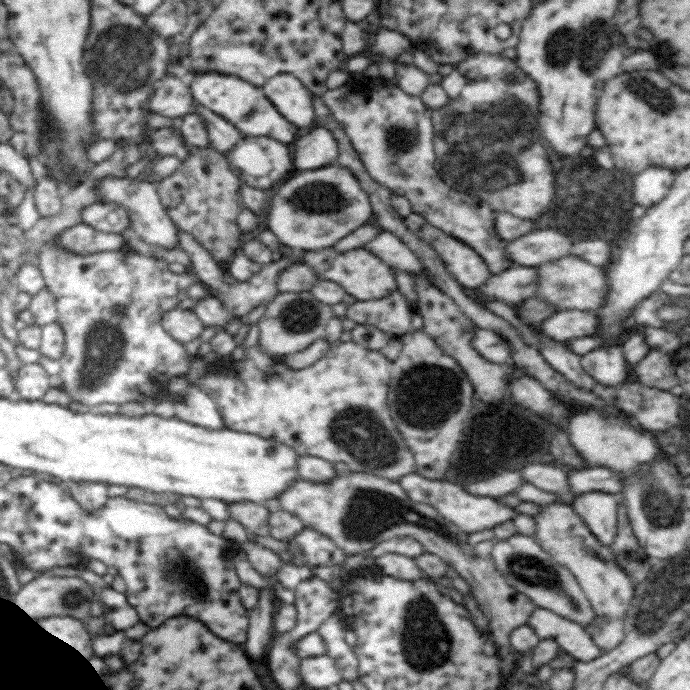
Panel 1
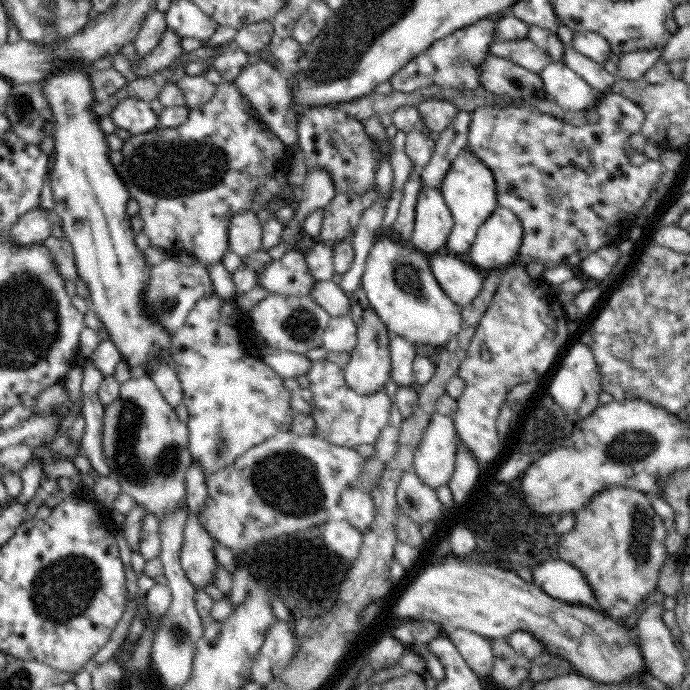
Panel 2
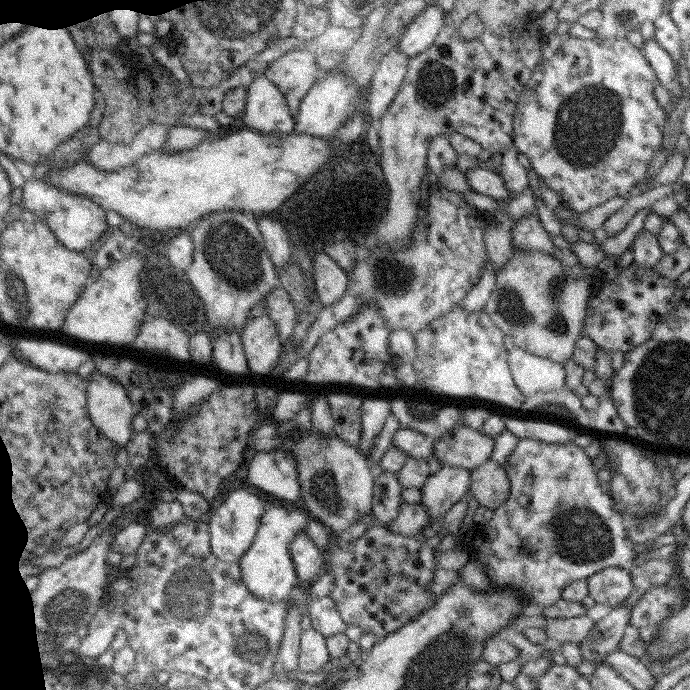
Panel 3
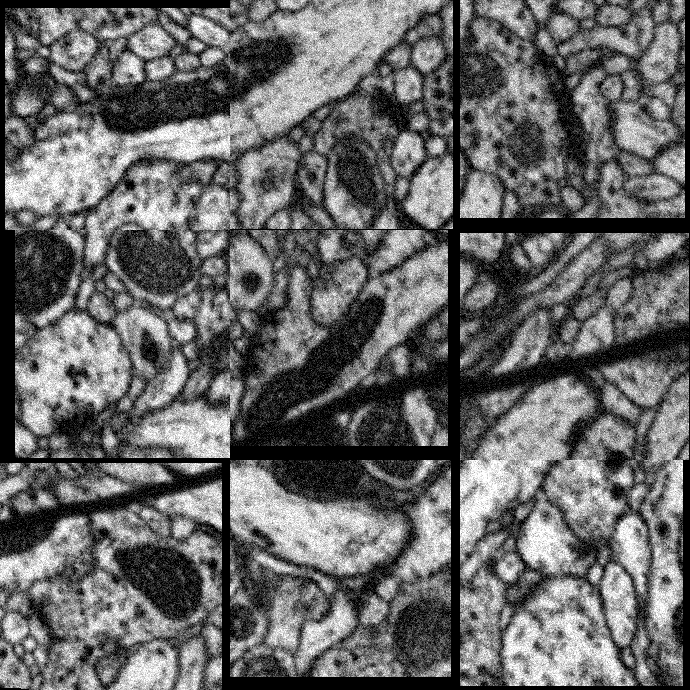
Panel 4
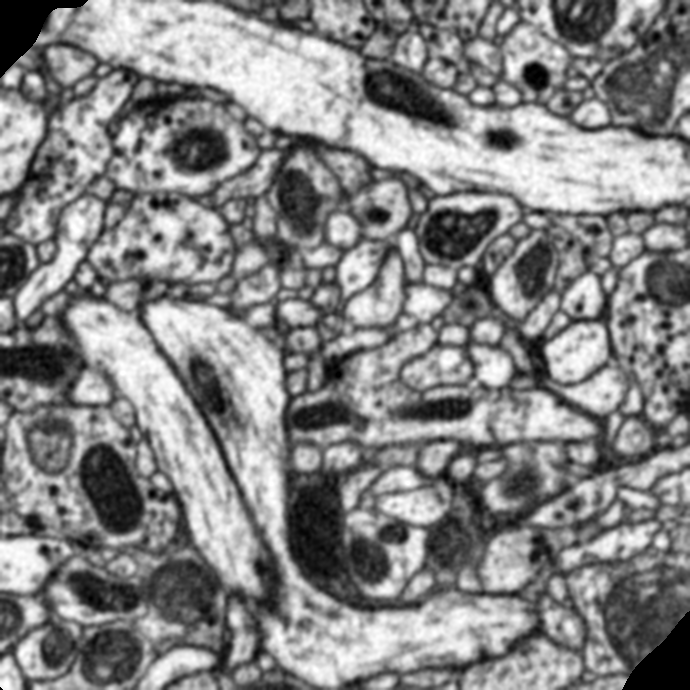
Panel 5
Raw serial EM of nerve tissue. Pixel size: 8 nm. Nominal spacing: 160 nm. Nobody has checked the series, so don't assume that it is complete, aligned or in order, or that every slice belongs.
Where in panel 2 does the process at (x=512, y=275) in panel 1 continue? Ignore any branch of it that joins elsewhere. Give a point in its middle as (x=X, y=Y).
(x=420, y=503)

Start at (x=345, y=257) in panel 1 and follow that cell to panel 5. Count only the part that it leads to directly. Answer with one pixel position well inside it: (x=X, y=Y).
(x=444, y=365)

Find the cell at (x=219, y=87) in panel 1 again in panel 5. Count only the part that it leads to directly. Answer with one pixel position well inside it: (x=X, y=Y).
(x=584, y=348)

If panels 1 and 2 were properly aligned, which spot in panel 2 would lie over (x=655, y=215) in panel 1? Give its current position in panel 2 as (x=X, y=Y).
(x=534, y=598)

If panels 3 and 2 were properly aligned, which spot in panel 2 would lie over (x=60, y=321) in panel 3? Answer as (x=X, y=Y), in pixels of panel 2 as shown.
(x=596, y=492)

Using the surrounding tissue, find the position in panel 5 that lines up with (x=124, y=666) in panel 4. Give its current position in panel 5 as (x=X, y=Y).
(x=32, y=545)

